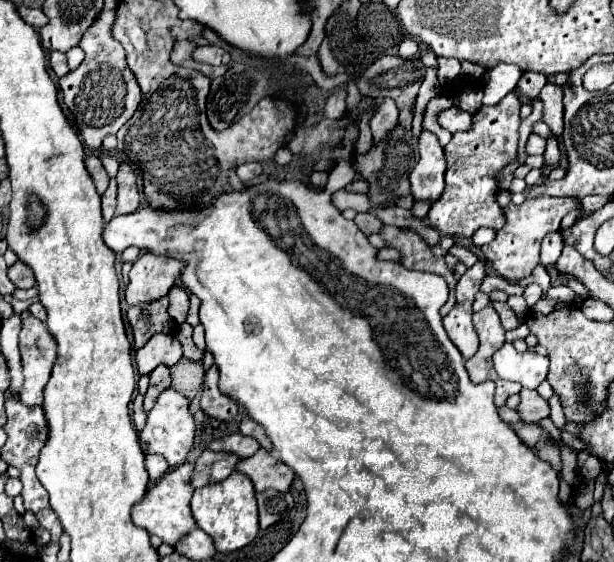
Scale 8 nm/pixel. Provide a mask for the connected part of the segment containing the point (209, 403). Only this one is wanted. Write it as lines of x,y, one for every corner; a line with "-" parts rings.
211,366
207,370
203,392
201,392
201,410
207,416
217,418
217,420
233,420
239,414
239,406
237,402
233,402
231,398
219,392
217,382
219,382
219,372
215,366

